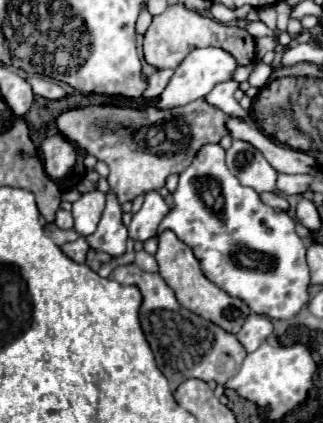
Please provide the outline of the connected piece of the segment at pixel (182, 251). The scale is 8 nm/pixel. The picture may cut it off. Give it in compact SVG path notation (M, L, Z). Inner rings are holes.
M170 230L162 232L158 236L158 252L156 252L156 260L158 260L158 268L160 268L160 276L166 280L166 284L174 290L178 302L196 312L198 316L212 320L214 324L218 324L220 328L224 328L226 332L240 332L244 320L252 314L250 308L240 300L240 298L232 298L228 296L222 288L216 288L216 284L212 284L200 270L200 264L196 260L196 256L192 254L192 250L178 240L178 236Z

